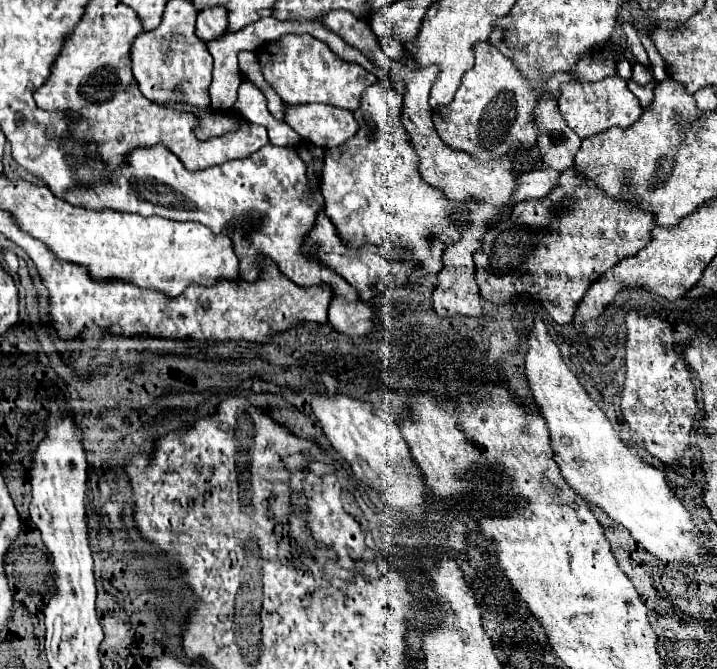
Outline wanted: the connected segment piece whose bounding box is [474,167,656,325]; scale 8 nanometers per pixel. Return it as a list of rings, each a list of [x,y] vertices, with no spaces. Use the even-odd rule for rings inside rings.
[[[576,167],[566,169],[566,171],[560,173],[558,183],[556,183],[556,187],[548,193],[548,197],[542,197],[540,201],[528,199],[528,201],[516,203],[514,209],[512,209],[512,215],[506,219],[506,223],[500,221],[498,225],[490,227],[488,233],[482,237],[482,239],[484,239],[484,241],[482,241],[482,247],[480,247],[480,251],[476,251],[476,255],[474,255],[474,263],[476,263],[476,283],[478,283],[478,287],[480,287],[480,295],[482,295],[486,301],[492,301],[492,303],[508,303],[514,295],[530,293],[530,295],[534,295],[534,297],[542,303],[542,307],[550,313],[550,317],[552,317],[556,323],[566,325],[566,323],[572,321],[572,317],[574,317],[574,313],[576,313],[576,307],[578,307],[580,299],[586,295],[586,291],[590,289],[590,285],[592,285],[594,281],[598,281],[598,277],[604,275],[604,273],[606,273],[612,265],[616,265],[620,259],[632,257],[632,255],[638,253],[642,247],[646,247],[646,243],[648,243],[648,239],[650,239],[650,231],[652,231],[654,227],[656,227],[654,215],[648,213],[646,209],[638,207],[638,205],[632,203],[632,201],[621,201],[620,199],[616,199],[616,197],[609,197],[604,192],[604,189],[600,189],[600,185],[596,185],[596,181],[590,181],[590,179],[586,179],[586,175],[580,175]]]

